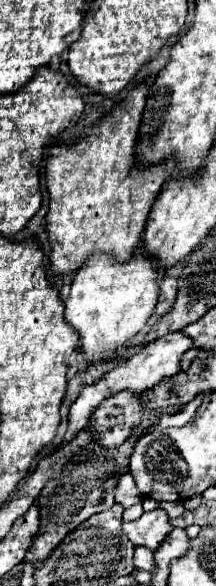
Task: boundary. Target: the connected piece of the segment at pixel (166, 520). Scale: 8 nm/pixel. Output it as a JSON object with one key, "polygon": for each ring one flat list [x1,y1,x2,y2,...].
{"polygon":[[154,509,150,513,144,513,140,519,132,523,124,523,124,533,134,545,148,547,152,551,158,549,158,545,164,541,164,537,172,531,170,517,164,509]]}

